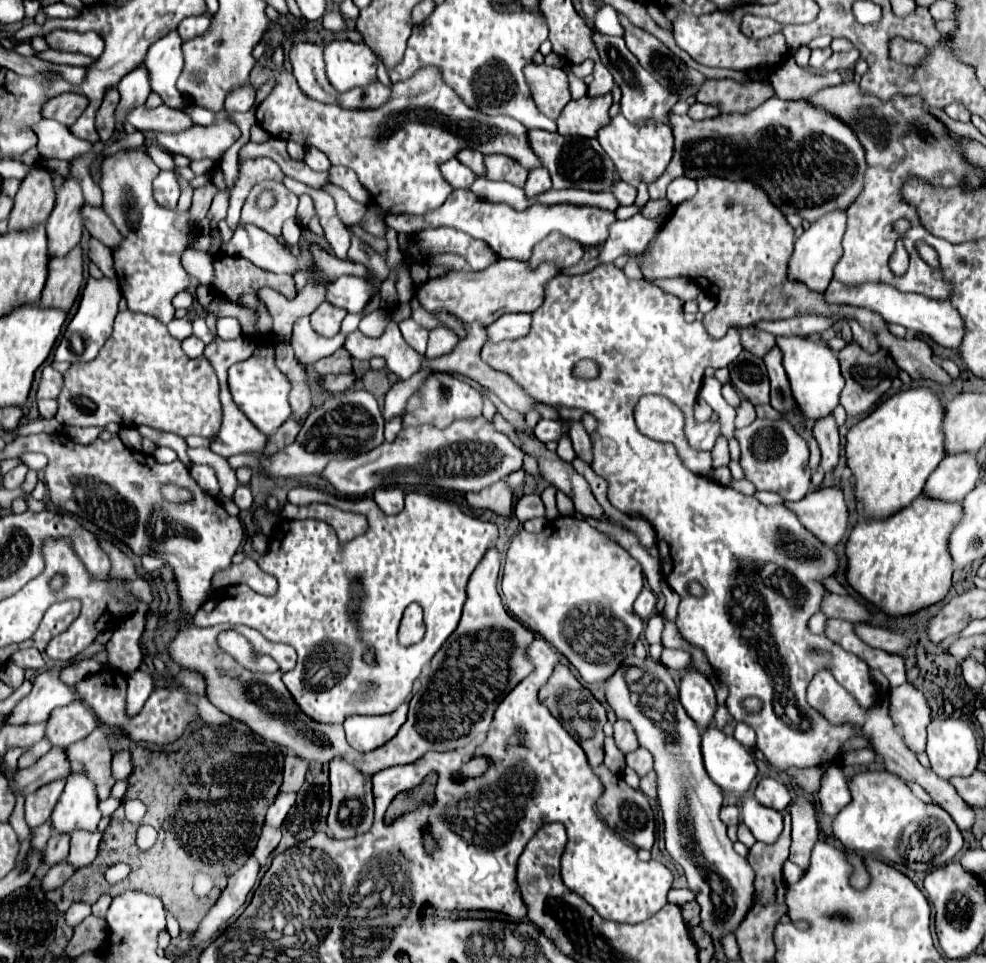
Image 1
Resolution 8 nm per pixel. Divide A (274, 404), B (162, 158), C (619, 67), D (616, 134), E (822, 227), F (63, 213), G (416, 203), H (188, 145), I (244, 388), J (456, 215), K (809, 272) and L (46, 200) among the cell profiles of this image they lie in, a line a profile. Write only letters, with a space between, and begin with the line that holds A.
A I
B
C
D
E K
F
G
H
J
L

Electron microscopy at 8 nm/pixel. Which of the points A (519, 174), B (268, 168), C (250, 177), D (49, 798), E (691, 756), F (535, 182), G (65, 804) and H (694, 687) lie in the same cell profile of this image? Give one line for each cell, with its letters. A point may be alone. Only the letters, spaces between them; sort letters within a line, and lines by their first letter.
A
B C
D
E
F
G
H

